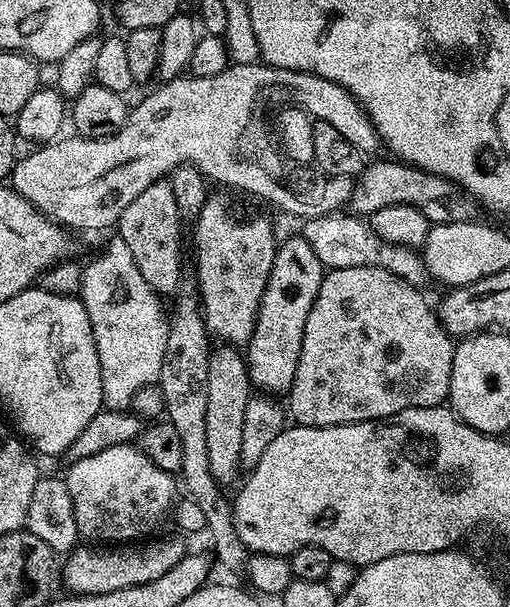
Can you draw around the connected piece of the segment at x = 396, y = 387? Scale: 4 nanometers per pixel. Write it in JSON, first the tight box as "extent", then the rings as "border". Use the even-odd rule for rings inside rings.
{"extent":[286,266,454,426],"border":[[[350,266],[349,268],[333,268],[325,271],[322,286],[318,286],[318,294],[314,298],[314,306],[310,306],[310,318],[306,318],[306,330],[302,334],[302,350],[298,358],[298,370],[294,374],[294,382],[287,393],[286,408],[296,424],[306,426],[338,426],[339,424],[357,424],[367,420],[386,420],[407,408],[438,408],[448,400],[450,390],[450,374],[454,362],[453,337],[448,335],[440,325],[437,313],[428,305],[426,297],[420,293],[417,285],[406,282],[390,270],[378,266]]]}

